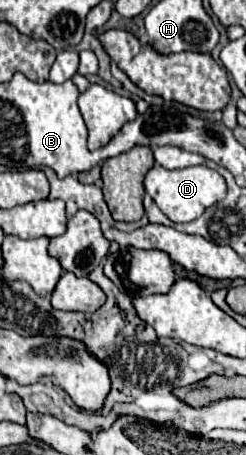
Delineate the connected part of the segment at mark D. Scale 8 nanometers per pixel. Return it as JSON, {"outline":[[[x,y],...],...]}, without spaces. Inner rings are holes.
{"outline":[[[154,165],[144,177],[144,189],[154,199],[154,203],[162,209],[162,213],[174,223],[194,221],[204,213],[206,207],[210,207],[226,197],[224,177],[218,171],[208,169],[206,165],[196,165],[196,167],[176,169],[176,171],[168,171],[160,165]]]}

